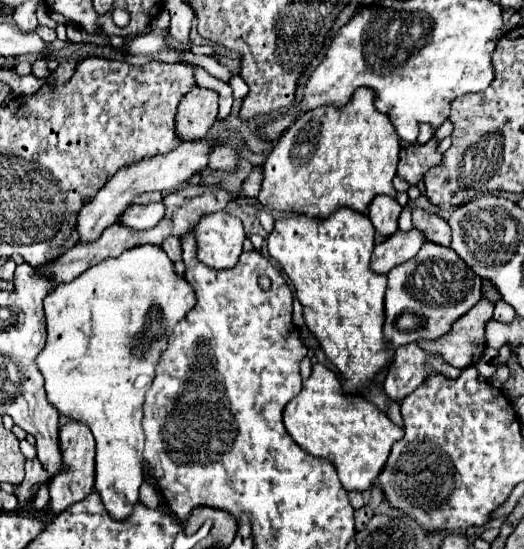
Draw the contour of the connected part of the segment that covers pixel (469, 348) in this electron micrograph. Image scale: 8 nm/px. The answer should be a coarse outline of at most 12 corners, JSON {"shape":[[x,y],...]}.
{"shape":[[479,300],[441,340],[421,348],[455,368],[473,366],[485,350],[493,302]]}

